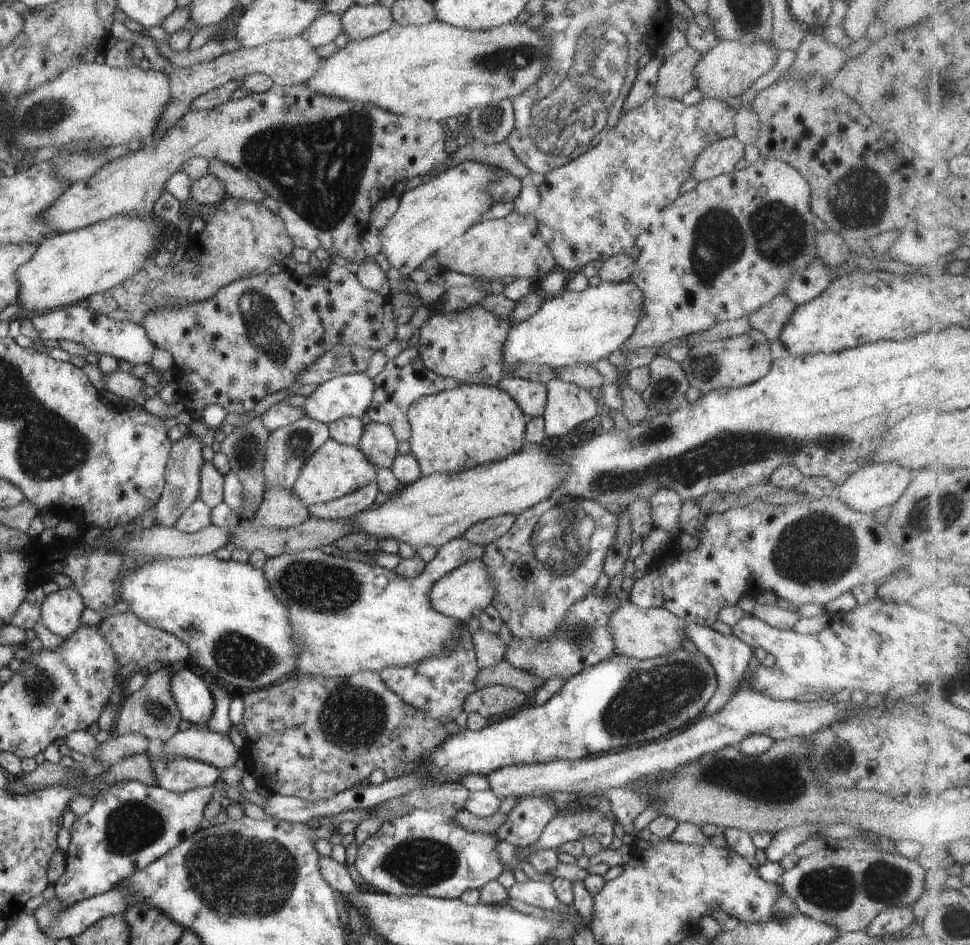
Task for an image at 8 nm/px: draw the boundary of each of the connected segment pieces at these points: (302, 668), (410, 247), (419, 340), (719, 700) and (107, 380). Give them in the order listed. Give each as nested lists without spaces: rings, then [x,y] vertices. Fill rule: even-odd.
[[[462,536],[452,538],[436,550],[435,556],[425,563],[421,574],[415,578],[401,578],[393,569],[379,567],[373,562],[325,555],[319,548],[266,557],[262,566],[265,580],[269,584],[269,590],[273,590],[273,596],[285,606],[293,642],[301,646],[301,650],[297,652],[297,666],[293,666],[293,672],[288,677],[309,674],[323,678],[349,678],[363,671],[379,674],[383,668],[417,664],[425,656],[433,656],[453,648],[457,644],[457,624],[460,622],[433,610],[429,602],[429,589],[443,574],[464,562],[480,559],[483,548],[484,546],[469,542]]]
[[[463,161],[404,192],[398,198],[396,212],[379,231],[379,253],[383,254],[387,264],[397,268],[405,278],[435,250],[479,221],[481,214],[495,204],[493,198],[489,198],[489,182],[497,178],[493,170],[495,167],[491,164]]]
[[[478,304],[467,306],[461,312],[441,312],[433,307],[433,314],[419,326],[412,336],[423,366],[438,377],[450,379],[455,384],[484,384],[496,386],[505,376],[501,364],[501,346],[509,322],[483,310]]]
[[[687,623],[685,624],[685,636],[693,642],[697,650],[700,651],[707,660],[716,678],[716,689],[713,692],[713,696],[709,698],[707,704],[703,707],[699,716],[711,716],[715,714],[717,710],[721,710],[721,706],[727,702],[727,699],[733,694],[733,690],[737,688],[737,684],[741,682],[743,672],[749,664],[749,657],[753,655],[750,652],[750,646],[745,644],[742,640],[735,637],[732,633],[729,635],[723,635],[718,633],[711,627],[697,626],[697,624]]]
[[[116,370],[103,375],[103,386],[107,388],[106,396],[114,400],[125,398],[136,404],[143,402],[143,381],[131,373]]]

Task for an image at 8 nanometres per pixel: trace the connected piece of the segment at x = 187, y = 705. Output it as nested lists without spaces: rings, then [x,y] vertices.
[[[187,663],[177,666],[169,688],[182,718],[192,726],[204,727],[213,714],[214,698],[196,669]]]

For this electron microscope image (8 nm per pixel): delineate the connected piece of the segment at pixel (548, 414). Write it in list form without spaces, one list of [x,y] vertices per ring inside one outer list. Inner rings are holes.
[[[557,378],[546,384],[547,398],[544,412],[545,436],[563,436],[571,428],[597,414],[596,398],[588,390]]]

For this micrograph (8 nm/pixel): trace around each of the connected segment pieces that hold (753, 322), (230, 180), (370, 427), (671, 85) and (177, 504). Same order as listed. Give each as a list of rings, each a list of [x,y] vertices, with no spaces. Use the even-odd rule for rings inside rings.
[[[782,294],[775,295],[763,306],[757,307],[757,310],[749,312],[745,318],[749,322],[750,329],[761,332],[770,342],[777,339],[782,326],[785,326],[789,314],[795,310],[795,307],[793,302],[789,302],[789,298],[785,298]]]
[[[211,157],[208,160],[207,173],[221,180],[221,184],[225,186],[226,195],[231,198],[261,203],[261,200],[267,196],[255,182],[245,176],[245,173],[235,170],[233,166],[217,158]]]
[[[370,421],[363,426],[357,448],[376,469],[390,468],[397,452],[397,440],[383,423]]]
[[[688,45],[666,57],[658,68],[653,94],[681,101],[681,96],[697,84],[697,78],[693,78],[693,66],[700,58],[701,52]]]
[[[184,430],[183,436],[171,442],[167,462],[165,464],[164,485],[157,502],[153,505],[155,510],[155,521],[164,527],[172,527],[181,513],[199,496],[200,478],[203,458],[201,458],[201,446],[197,438],[190,432]]]

